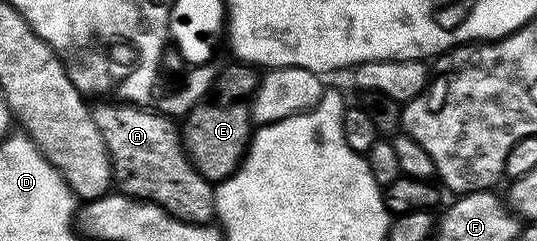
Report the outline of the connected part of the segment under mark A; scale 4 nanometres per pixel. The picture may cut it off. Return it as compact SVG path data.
M101 102L98 108L92 109L93 121L95 126L99 126L99 134L103 138L103 142L109 151L109 162L113 166L113 179L115 188L120 195L134 196L136 200L150 200L153 204L158 204L163 210L170 212L175 218L184 220L187 224L208 224L214 219L213 210L213 189L214 185L208 180L204 180L200 174L193 168L192 162L189 161L189 155L185 152L185 147L181 144L181 130L176 123L172 124L165 116L160 116L157 112L148 112L150 109L145 106L134 106L124 102Z

